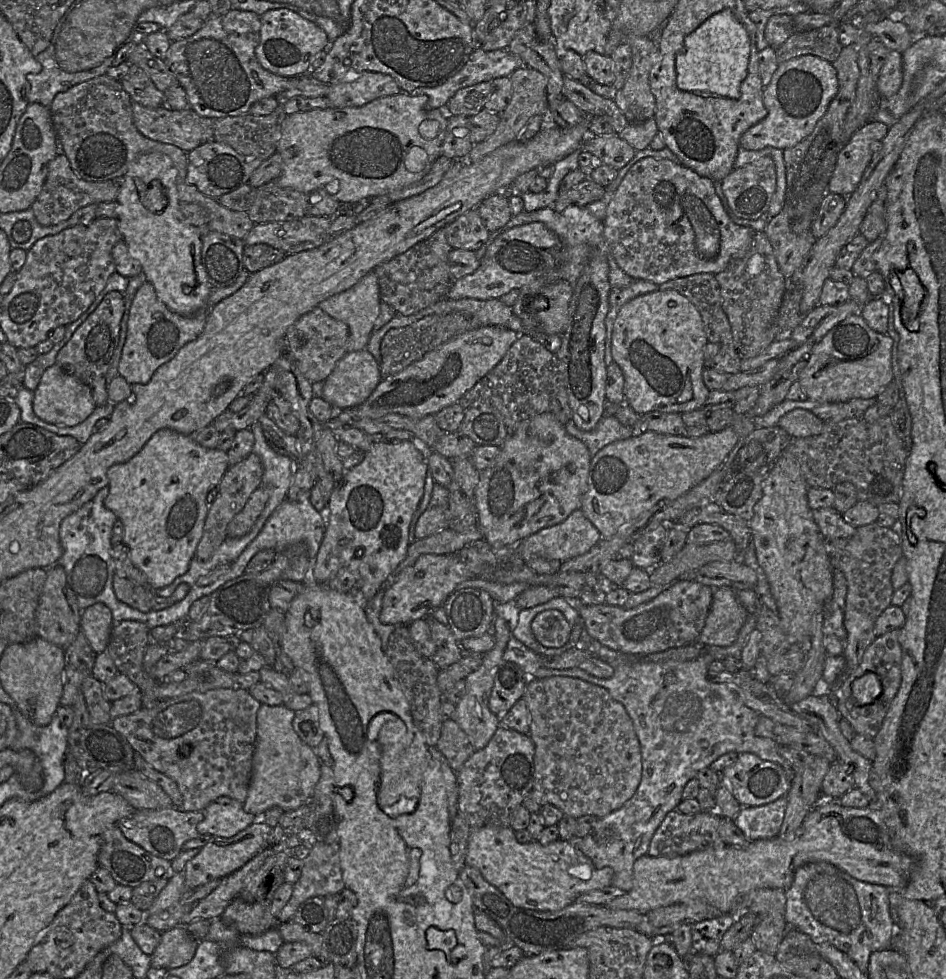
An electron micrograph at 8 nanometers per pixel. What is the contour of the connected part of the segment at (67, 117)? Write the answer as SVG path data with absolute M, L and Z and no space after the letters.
M106 75L75 85L55 96L49 108L54 130L77 176L88 182L120 181L131 163L140 155L163 153L171 158L177 169L177 192L180 202L198 204L205 208L210 217L210 231L244 240L254 226L248 213L229 210L218 200L201 193L196 186L188 184L187 153L174 145L144 137L134 125L132 104L121 82Z

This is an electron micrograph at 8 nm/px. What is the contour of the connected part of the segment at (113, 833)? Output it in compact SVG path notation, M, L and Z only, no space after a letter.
M116 825L109 827L103 834L101 848L98 853L98 864L99 867L110 873L117 885L128 886L132 889L144 882L158 878L170 879L174 874L172 861L153 856L137 844L129 841Z

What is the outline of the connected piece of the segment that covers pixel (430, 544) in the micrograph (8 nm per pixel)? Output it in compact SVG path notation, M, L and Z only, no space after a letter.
M479 527L476 530L466 530L465 532L446 528L427 537L416 539L409 545L405 559L391 573L383 589L393 584L400 572L413 565L421 555L457 553L463 547L480 542L482 539L483 535Z

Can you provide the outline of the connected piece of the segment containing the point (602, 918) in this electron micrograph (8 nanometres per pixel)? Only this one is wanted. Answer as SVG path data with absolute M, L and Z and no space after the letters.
M465 865L460 876L468 890L473 906L494 920L506 933L511 943L518 946L526 955L538 955L547 951L568 947L581 934L607 926L640 931L645 915L631 910L611 910L606 906L573 902L558 911L537 911L514 906L495 886L487 882L480 871Z

